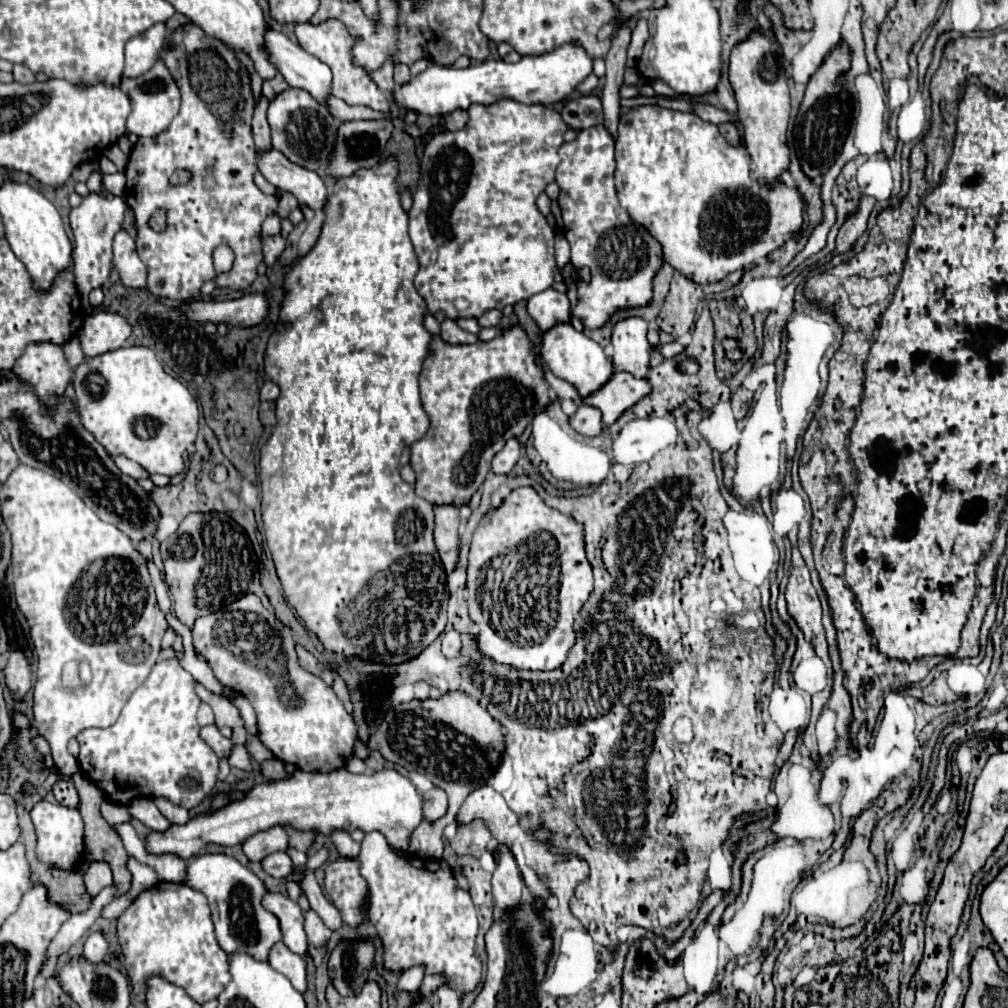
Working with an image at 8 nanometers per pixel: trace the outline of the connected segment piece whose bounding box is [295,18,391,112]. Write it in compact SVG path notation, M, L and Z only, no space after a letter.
M329 18L329 20L319 22L319 24L299 22L299 24L295 24L295 34L297 34L297 40L299 40L299 44L301 44L303 50L311 52L313 56L319 56L319 60L323 60L323 62L333 70L333 76L335 76L333 96L345 100L347 104L367 106L367 108L373 108L373 110L377 110L377 112L389 112L389 110L391 110L387 96L385 96L385 94L379 90L379 86L373 82L371 72L369 72L365 66L355 64L351 50L353 50L353 46L359 42L359 38L355 38L355 36L347 30L347 26L345 26L341 20Z

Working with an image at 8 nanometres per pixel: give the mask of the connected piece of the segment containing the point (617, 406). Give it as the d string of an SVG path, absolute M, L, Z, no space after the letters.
M615 372L615 376L611 376L599 392L595 392L595 396L589 396L583 402L599 408L603 412L603 424L611 426L627 408L635 406L649 392L649 380L635 378L629 372Z

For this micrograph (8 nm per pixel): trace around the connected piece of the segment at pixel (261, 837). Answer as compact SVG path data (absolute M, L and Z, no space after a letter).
M279 824L265 832L257 832L255 836L243 842L243 852L251 862L261 862L265 856L287 848L289 848L289 834L287 834L287 828Z

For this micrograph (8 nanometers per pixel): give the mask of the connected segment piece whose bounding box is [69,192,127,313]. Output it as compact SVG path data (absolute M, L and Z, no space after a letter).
M87 194L81 202L81 206L73 208L69 214L71 220L71 230L75 236L75 250L73 250L73 274L75 274L75 284L77 292L81 298L83 308L86 313L92 313L88 296L93 288L99 288L107 278L113 268L113 252L111 252L111 242L113 236L121 230L123 224L123 212L127 204L123 198L105 198L101 194Z

